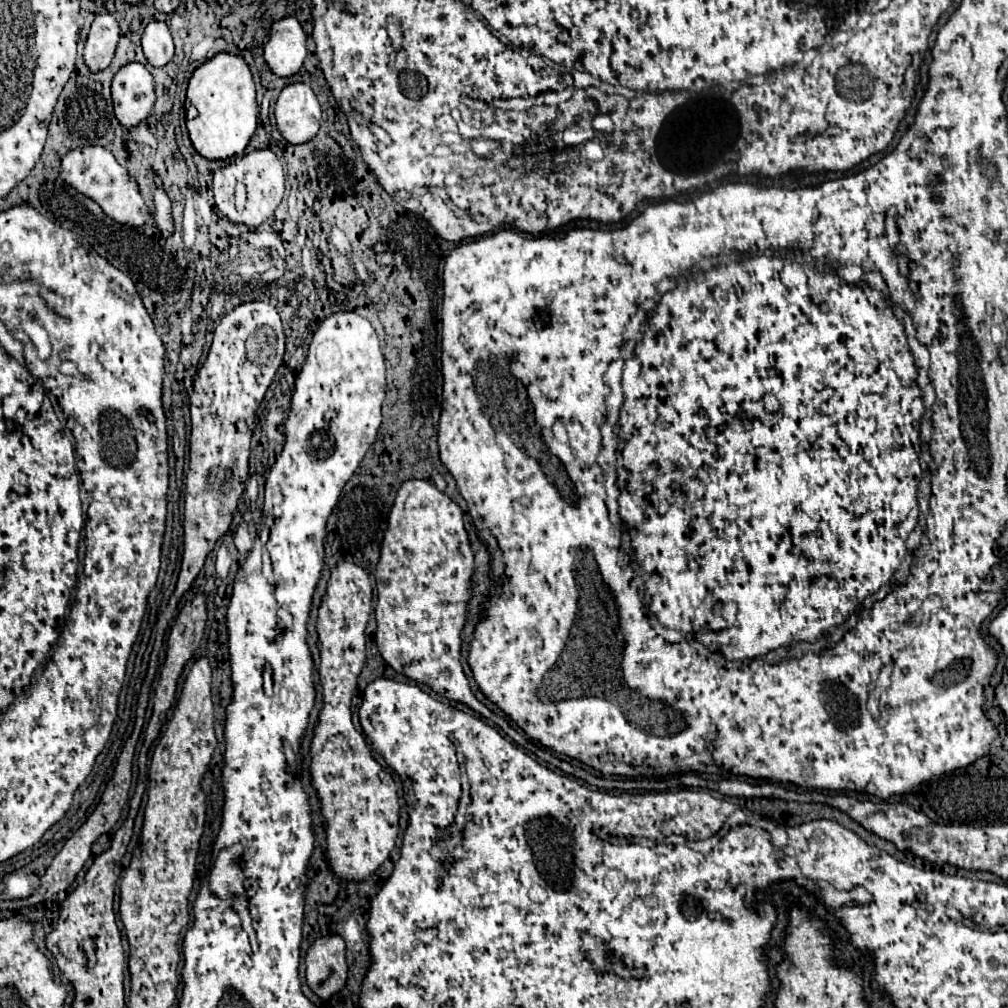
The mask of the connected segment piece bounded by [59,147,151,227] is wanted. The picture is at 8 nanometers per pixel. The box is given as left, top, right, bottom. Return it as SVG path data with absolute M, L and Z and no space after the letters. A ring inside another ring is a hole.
M83 147L83 149L71 149L63 159L61 159L61 171L59 177L77 189L79 193L91 197L93 201L99 203L99 207L117 223L121 225L131 225L131 227L141 227L149 221L149 209L139 195L137 183L129 177L127 169L117 163L117 159L103 147Z

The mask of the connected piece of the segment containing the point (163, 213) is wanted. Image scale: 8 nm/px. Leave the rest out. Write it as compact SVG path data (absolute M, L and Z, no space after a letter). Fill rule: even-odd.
M155 175L155 183L157 183L157 189L155 189L155 213L153 213L153 221L159 229L159 233L163 237L169 237L173 235L175 231L175 223L173 223L173 213L171 213L171 199L167 197L163 185L161 185L161 179Z

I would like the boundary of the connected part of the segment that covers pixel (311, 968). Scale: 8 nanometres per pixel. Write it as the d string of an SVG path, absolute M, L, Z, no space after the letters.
M339 935L315 939L305 955L305 979L309 989L327 999L337 993L347 979L345 967L345 941Z

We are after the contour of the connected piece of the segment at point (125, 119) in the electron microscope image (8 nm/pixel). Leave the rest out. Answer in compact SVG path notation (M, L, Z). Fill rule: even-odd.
M141 63L123 65L111 83L115 117L121 125L133 127L149 117L155 103L153 77Z

